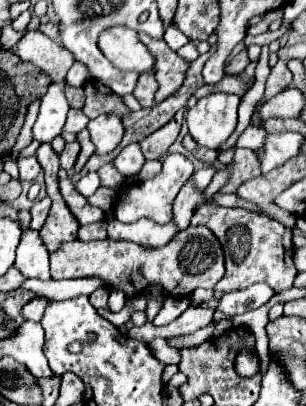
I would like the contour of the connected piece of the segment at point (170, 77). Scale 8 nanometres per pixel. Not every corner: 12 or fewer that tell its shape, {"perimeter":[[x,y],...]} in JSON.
{"perimeter":[[165,41],[143,43],[157,59],[159,91],[155,103],[173,95],[183,85],[191,63],[173,53]]}

